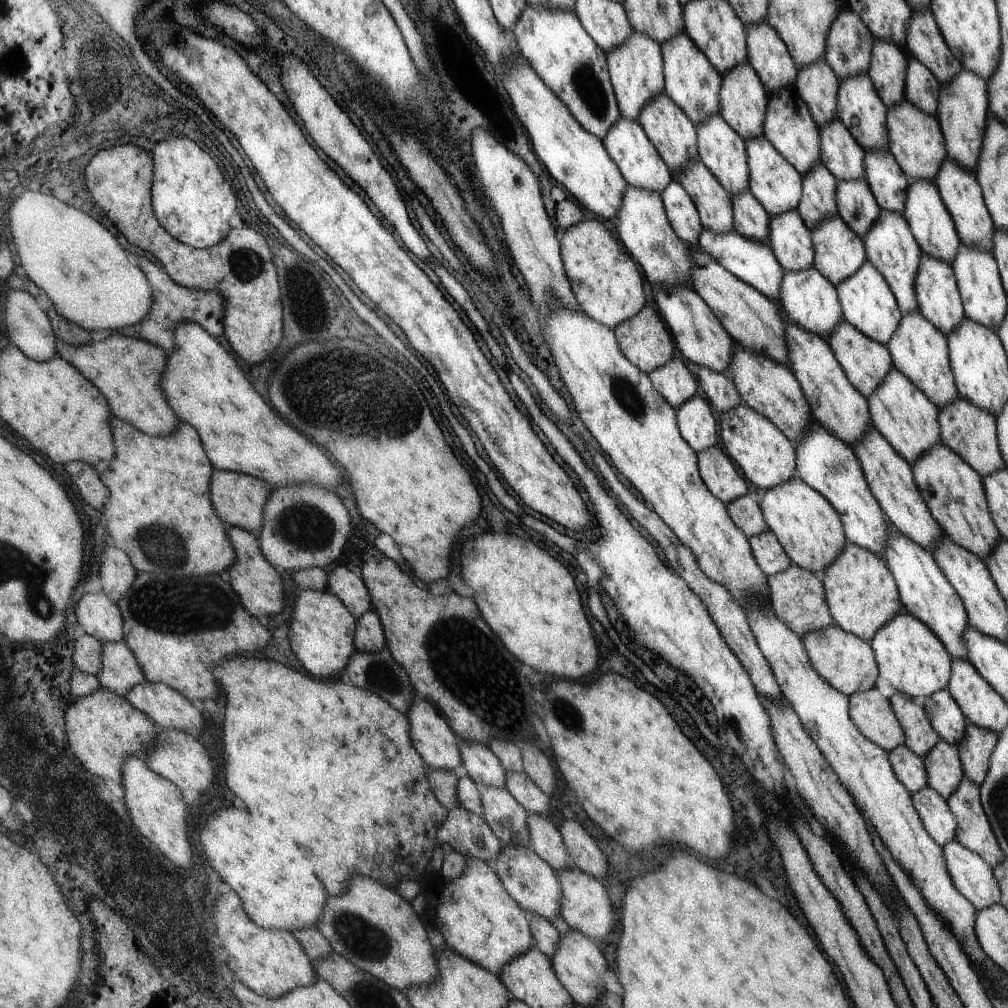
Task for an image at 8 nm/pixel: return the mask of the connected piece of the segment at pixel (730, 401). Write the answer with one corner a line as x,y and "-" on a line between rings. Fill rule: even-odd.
706,367
698,368
702,392
708,394
709,401
718,413
728,413
742,404
739,390
732,378
726,374
717,373

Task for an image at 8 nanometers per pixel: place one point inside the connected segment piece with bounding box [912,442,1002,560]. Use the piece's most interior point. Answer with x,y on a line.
954,492

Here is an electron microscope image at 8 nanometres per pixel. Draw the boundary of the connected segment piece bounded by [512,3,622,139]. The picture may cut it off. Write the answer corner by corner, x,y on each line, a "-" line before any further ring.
528,3
512,30
522,56
575,115
588,132
603,139
622,116
615,87
611,82
607,52
587,33
572,11
550,9

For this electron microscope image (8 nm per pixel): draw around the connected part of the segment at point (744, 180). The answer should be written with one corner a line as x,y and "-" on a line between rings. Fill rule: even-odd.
713,115
697,128
697,142
699,145
699,158
707,165
715,177
723,183
724,188
732,197
750,189
748,154
744,138
722,116

